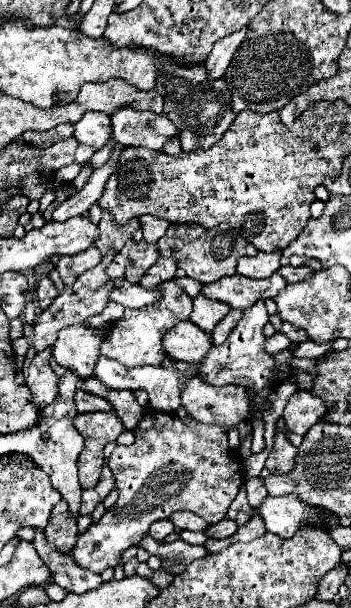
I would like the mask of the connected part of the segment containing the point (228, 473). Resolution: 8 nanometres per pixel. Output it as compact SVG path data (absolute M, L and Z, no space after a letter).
M144 406L144 418L134 428L134 436L134 444L116 446L108 462L120 494L116 506L100 522L90 524L72 550L76 564L96 574L114 568L122 552L136 546L152 522L164 520L172 512L188 510L208 524L220 522L244 482L242 462L232 456L224 426L196 424L188 428L176 414Z

